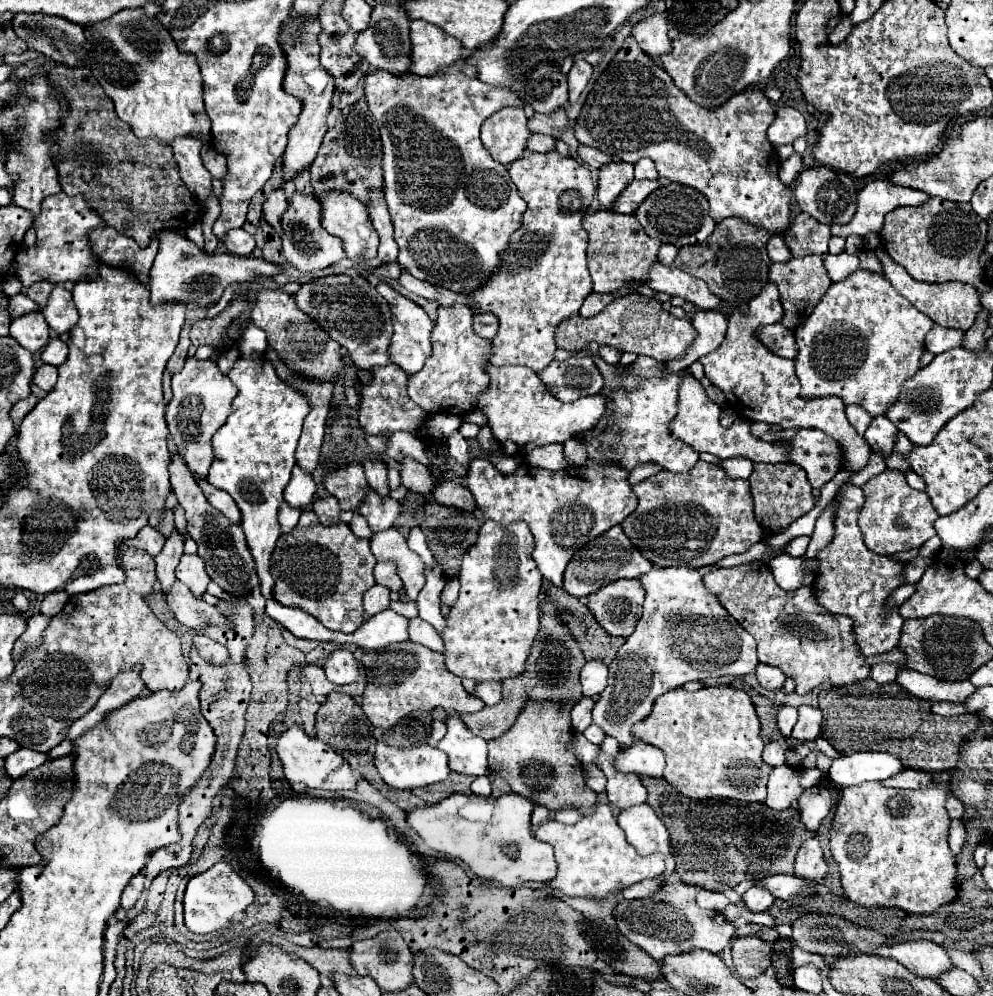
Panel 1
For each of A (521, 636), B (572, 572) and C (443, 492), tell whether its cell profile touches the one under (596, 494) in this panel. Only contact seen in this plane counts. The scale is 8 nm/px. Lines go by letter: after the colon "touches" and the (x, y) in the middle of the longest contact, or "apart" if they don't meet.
A: touches (532, 538)
B: touches (582, 547)
C: touches (472, 496)

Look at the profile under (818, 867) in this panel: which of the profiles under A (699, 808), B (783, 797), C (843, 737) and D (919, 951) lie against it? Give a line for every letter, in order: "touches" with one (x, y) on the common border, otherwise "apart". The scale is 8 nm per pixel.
A: touches (797, 852)
B: apart
C: apart
D: apart

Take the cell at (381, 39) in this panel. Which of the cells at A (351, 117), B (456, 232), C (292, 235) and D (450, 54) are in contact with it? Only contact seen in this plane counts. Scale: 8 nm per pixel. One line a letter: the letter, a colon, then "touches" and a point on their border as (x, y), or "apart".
A: apart
B: touches (390, 71)
C: apart
D: touches (410, 46)

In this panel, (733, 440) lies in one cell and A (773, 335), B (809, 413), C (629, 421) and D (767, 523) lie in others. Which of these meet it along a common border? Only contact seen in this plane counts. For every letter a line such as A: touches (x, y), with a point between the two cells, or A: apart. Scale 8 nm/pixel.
A: apart
B: touches (744, 418)
C: touches (676, 415)
D: touches (772, 463)

